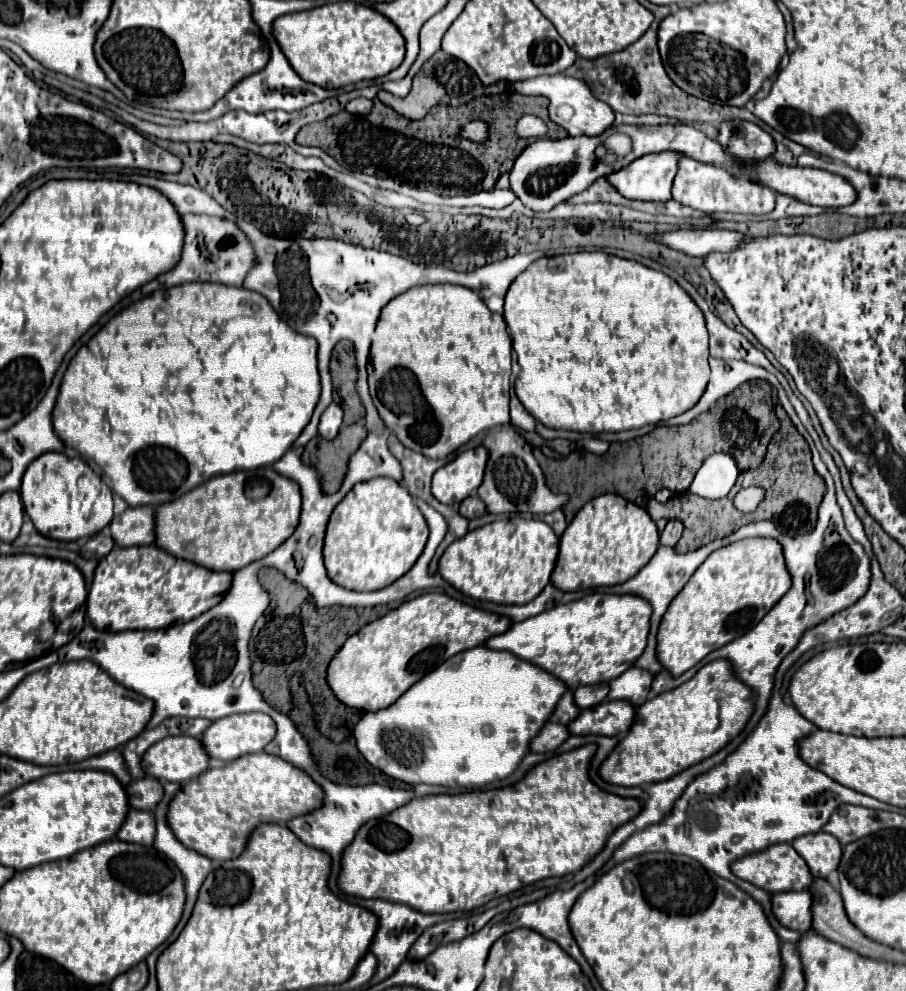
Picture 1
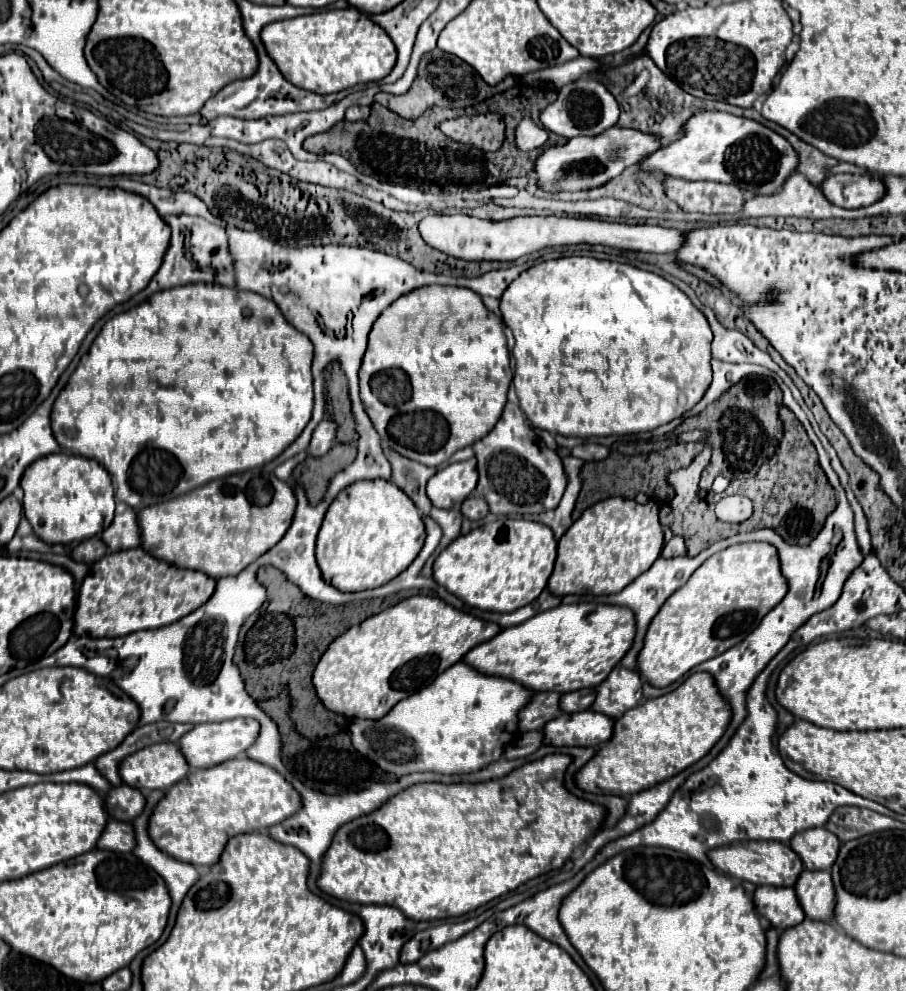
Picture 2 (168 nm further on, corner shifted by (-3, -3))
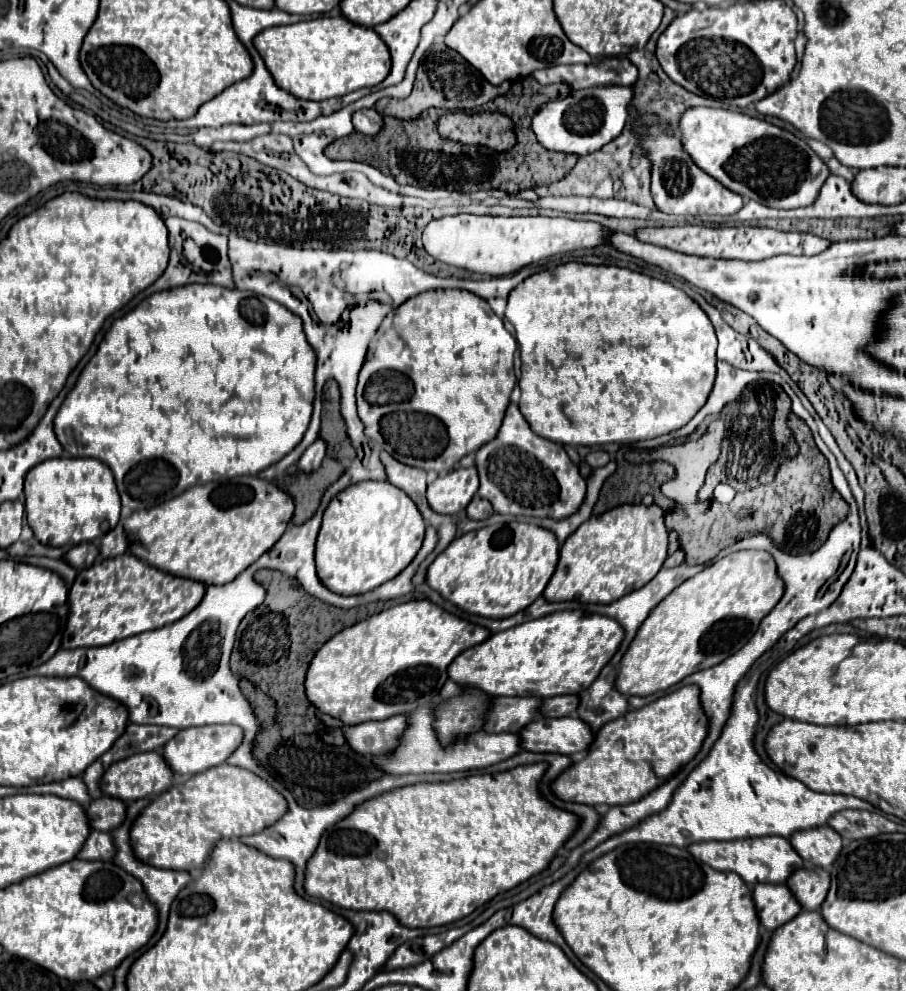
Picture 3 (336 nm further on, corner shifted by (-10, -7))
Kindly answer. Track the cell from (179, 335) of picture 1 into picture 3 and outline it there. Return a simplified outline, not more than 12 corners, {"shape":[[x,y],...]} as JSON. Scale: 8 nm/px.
{"shape":[[253,291],[113,322],[55,435],[121,505],[257,475],[305,435],[315,353]]}

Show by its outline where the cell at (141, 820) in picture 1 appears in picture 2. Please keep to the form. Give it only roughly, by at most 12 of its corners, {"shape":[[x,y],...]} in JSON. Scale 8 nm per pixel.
{"shape":[[110,819],[98,849],[128,853],[134,825]]}

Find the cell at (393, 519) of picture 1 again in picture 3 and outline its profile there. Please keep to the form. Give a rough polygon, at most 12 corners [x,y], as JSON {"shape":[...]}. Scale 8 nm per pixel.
{"shape":[[387,481],[333,497],[321,583],[357,595],[399,575],[425,521]]}

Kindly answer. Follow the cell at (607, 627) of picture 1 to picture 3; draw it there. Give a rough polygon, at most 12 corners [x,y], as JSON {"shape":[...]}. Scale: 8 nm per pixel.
{"shape":[[557,611],[469,647],[449,667],[487,695],[587,689],[617,621]]}

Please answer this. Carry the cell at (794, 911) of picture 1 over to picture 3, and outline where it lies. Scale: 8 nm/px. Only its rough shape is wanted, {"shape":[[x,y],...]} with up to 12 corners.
{"shape":[[757,883],[753,901],[769,931],[801,911],[787,885]]}

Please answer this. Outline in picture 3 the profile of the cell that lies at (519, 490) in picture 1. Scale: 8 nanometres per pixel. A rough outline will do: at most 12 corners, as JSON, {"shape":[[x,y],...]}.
{"shape":[[517,403],[475,453],[501,515],[567,519],[587,483]]}

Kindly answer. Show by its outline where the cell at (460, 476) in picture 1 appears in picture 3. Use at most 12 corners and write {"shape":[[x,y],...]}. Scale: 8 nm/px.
{"shape":[[459,467],[427,487],[435,513],[455,515],[479,489],[475,467]]}

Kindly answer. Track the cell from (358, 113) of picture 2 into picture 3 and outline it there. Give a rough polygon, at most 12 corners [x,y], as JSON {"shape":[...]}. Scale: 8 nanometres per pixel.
{"shape":[[375,109],[353,115],[357,133],[377,135],[383,117]]}

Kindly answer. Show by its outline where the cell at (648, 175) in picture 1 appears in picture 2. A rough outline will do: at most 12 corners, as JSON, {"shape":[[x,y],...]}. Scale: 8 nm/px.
{"shape":[[722,111],[642,161],[662,177],[780,191],[798,155],[772,129]]}

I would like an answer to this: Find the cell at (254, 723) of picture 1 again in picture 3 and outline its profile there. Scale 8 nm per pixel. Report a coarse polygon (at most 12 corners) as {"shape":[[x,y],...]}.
{"shape":[[241,727],[181,729],[163,747],[173,773],[195,775],[241,743]]}

